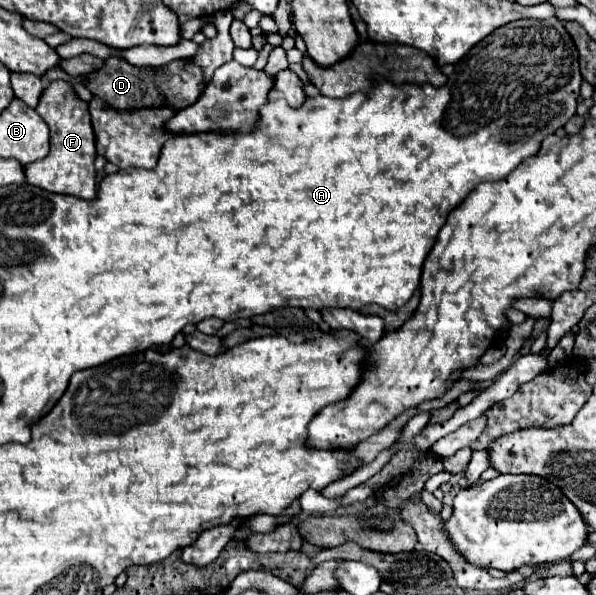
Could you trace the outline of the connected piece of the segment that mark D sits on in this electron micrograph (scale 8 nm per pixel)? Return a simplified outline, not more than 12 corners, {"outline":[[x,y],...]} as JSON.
{"outline":[[122,58],[86,88],[116,110],[182,110],[202,90],[190,60],[136,68]]}

